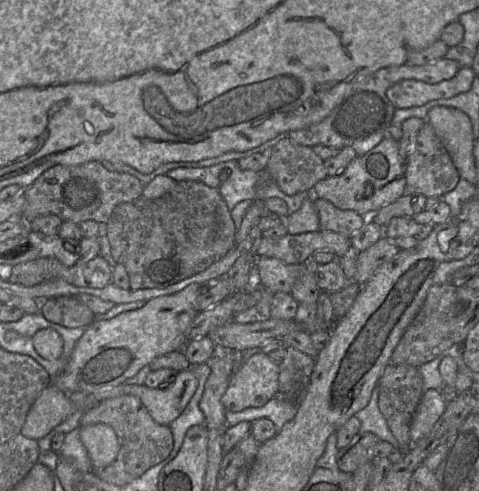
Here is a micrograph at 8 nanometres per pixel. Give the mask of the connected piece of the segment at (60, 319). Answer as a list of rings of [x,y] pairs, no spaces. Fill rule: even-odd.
[[[58,297],[41,301],[41,315],[53,324],[66,328],[90,326],[97,319],[88,307],[75,297]]]

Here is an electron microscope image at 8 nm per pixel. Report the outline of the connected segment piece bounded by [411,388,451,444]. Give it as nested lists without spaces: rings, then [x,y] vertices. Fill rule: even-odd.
[[[433,388],[424,393],[411,427],[412,444],[430,434],[450,401],[445,399],[440,389]]]

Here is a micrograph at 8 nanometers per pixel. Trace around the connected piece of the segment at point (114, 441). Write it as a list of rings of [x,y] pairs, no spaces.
[[[105,423],[82,427],[80,438],[83,439],[94,470],[102,470],[112,464],[120,450],[120,442],[114,429]]]

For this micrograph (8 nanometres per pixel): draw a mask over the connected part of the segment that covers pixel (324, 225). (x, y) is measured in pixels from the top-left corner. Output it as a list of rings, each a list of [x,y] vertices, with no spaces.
[[[314,197],[320,221],[320,229],[333,230],[352,235],[360,230],[372,217],[364,216],[353,210],[337,208],[327,200]]]

